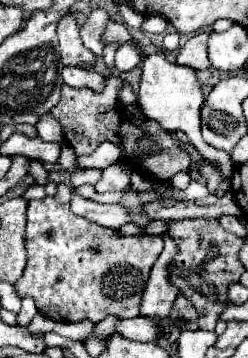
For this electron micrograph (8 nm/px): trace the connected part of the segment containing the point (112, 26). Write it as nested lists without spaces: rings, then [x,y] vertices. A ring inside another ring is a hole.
[[[111,18],[107,22],[101,38],[103,38],[103,44],[119,44],[119,46],[123,46],[123,44],[137,44],[137,48],[141,48],[141,44],[131,36],[127,26],[119,24],[119,22],[111,20]]]

